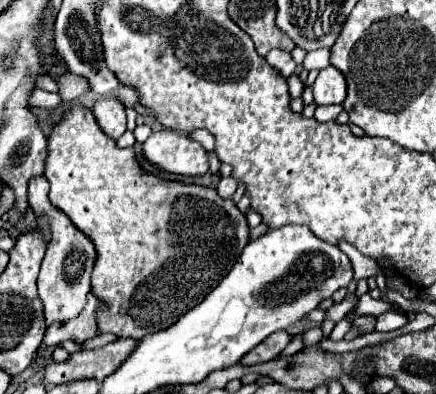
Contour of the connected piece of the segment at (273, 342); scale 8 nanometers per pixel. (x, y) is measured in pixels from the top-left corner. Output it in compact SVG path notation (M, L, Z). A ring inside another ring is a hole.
M275 331L273 335L269 335L269 339L265 339L265 343L261 343L261 347L255 347L253 351L249 351L249 355L245 355L245 359L241 359L243 365L259 365L261 361L271 361L275 359L289 343L289 335L287 331Z

